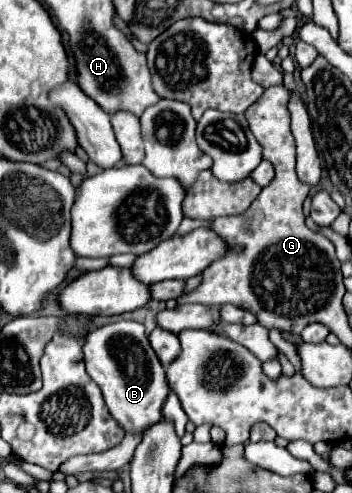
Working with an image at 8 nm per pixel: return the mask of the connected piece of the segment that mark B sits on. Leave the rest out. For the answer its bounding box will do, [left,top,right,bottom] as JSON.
[83,321,169,433]

